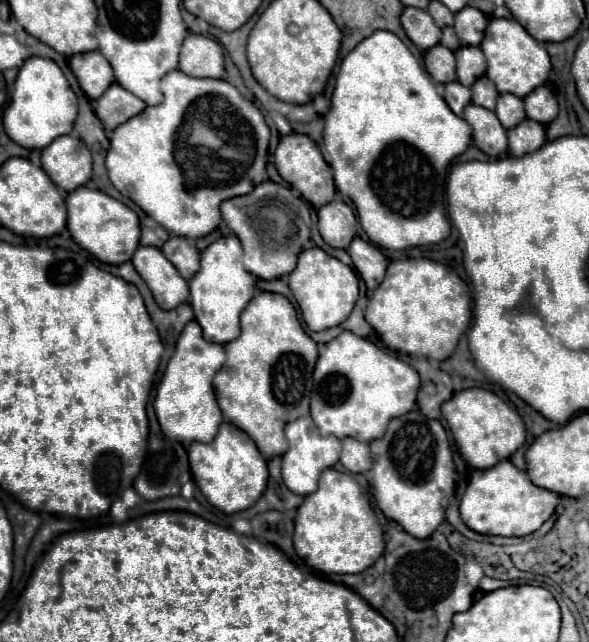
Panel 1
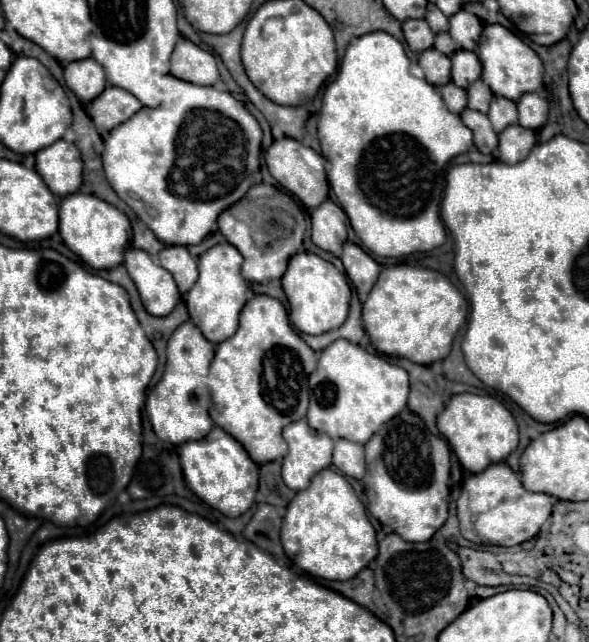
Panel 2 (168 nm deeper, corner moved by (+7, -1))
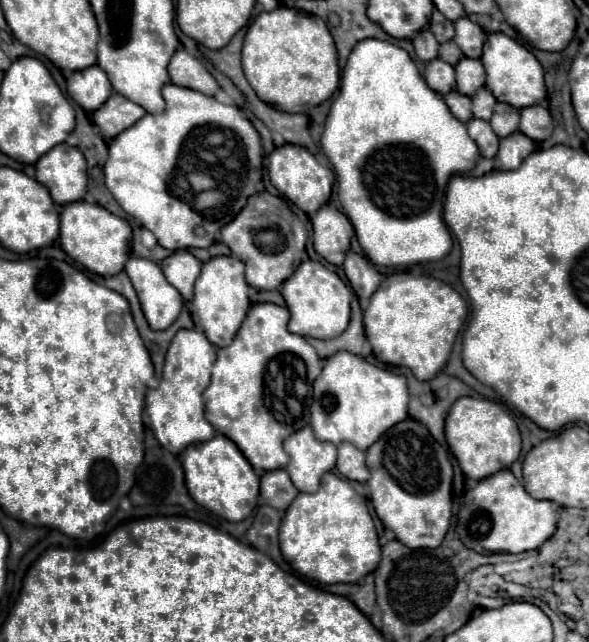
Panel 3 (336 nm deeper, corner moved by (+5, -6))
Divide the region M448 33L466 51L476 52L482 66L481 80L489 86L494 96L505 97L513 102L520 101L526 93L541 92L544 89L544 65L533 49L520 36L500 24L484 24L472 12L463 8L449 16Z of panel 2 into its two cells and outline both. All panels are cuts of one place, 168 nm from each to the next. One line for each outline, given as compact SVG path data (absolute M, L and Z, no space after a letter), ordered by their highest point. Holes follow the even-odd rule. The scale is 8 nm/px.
M463 8L454 15L450 15L449 21L448 33L459 48L476 52L484 23L472 12L467 12Z
M484 24L476 55L482 66L481 80L489 86L494 96L505 97L513 102L520 101L526 93L544 89L544 65L533 49L520 36L500 24Z

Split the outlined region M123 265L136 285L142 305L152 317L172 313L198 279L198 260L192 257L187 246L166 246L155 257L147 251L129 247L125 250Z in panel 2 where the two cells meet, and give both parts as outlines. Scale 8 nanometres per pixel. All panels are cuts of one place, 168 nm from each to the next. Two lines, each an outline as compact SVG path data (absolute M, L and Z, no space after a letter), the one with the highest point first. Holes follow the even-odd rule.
M166 246L155 259L173 275L180 293L186 295L198 279L198 260L192 257L187 246Z
M129 247L123 265L136 285L142 305L152 317L165 317L183 301L173 275L147 251Z

